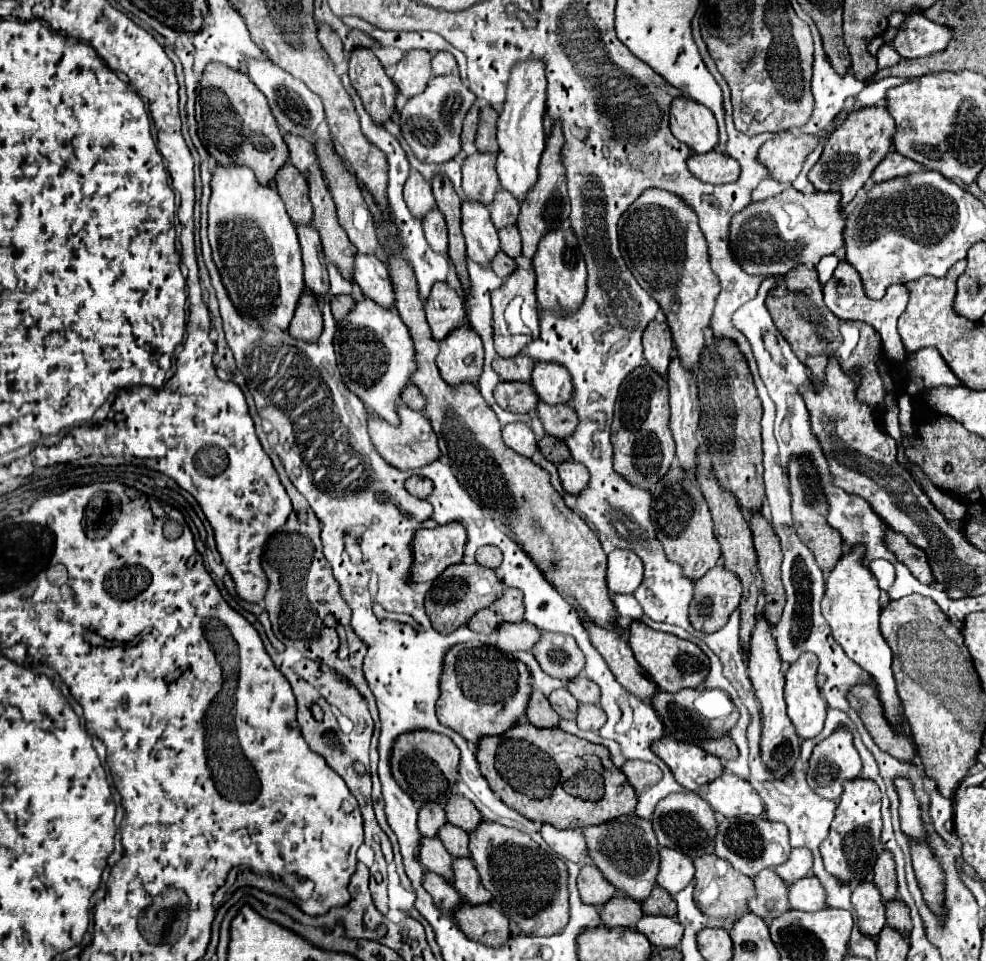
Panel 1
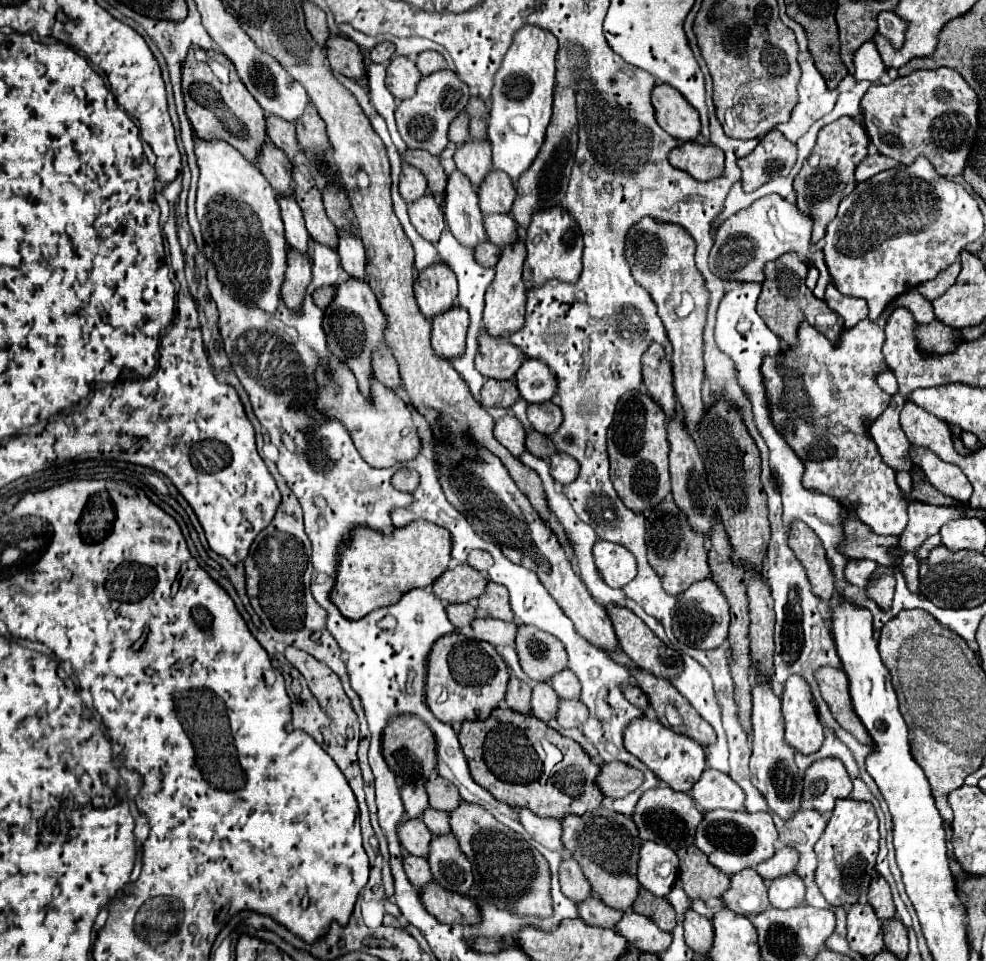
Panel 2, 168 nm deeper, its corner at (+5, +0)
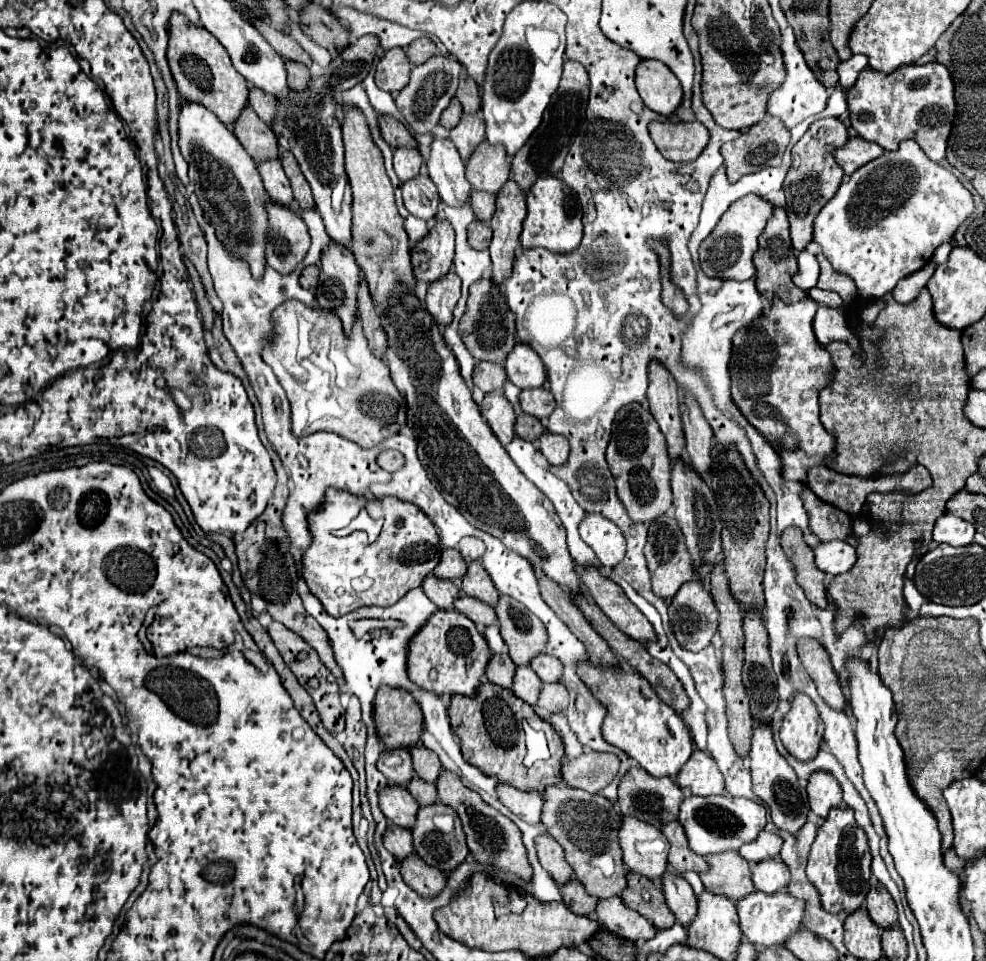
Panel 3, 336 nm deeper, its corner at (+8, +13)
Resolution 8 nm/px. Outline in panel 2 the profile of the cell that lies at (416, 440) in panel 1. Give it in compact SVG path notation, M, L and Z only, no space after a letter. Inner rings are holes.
M340 362L336 370L318 368L314 378L318 386L318 394L314 398L316 410L322 412L326 418L334 418L344 424L344 428L350 432L356 450L370 466L390 468L396 462L406 462L420 452L420 438L412 422L412 414L392 388L380 384L378 380L372 380L370 398L362 396L354 382L354 374L350 374L344 362Z

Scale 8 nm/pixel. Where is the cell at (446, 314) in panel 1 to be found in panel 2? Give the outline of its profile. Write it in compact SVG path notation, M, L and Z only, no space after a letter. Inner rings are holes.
M444 262L428 266L420 270L414 280L414 292L418 306L426 318L434 318L436 314L448 310L456 296L456 276Z

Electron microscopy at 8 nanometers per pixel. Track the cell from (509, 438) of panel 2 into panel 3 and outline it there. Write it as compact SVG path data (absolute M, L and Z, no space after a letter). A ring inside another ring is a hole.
M487 393L481 403L481 415L485 415L485 421L489 423L499 443L507 447L515 437L513 405L501 393Z

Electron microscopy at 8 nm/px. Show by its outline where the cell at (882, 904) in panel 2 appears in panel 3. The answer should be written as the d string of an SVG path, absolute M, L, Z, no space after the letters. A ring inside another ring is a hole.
M875 885L869 889L867 899L865 899L865 909L869 911L869 917L879 925L879 927L891 927L897 923L897 907L885 885Z

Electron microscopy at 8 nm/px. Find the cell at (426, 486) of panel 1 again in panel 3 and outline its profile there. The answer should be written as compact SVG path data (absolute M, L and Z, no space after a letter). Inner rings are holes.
M383 451L379 457L377 457L377 463L389 471L389 473L395 473L399 471L399 467L403 467L403 455L399 451Z

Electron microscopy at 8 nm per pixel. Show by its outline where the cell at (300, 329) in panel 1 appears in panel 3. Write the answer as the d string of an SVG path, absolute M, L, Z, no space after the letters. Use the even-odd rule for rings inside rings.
M267 201L269 213L269 245L267 245L267 265L277 273L291 273L307 255L311 237L307 225L299 213Z

